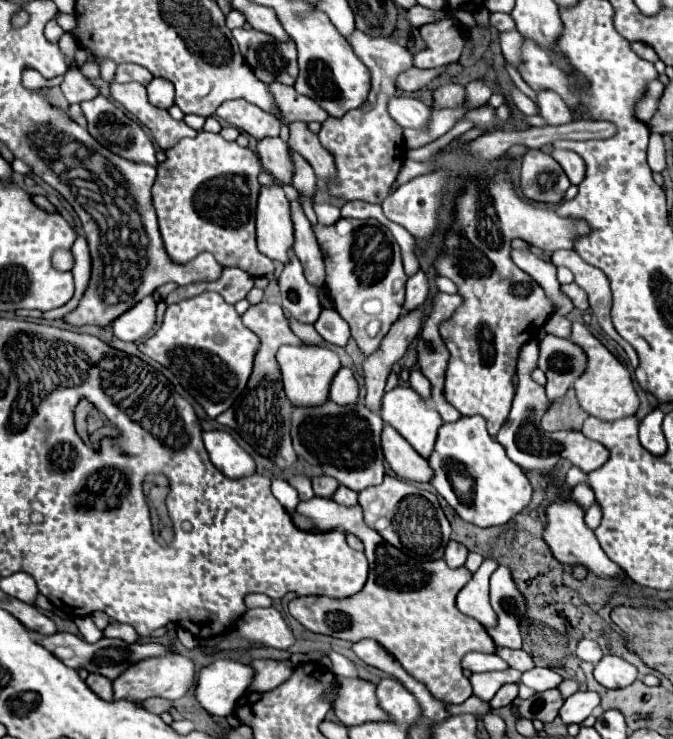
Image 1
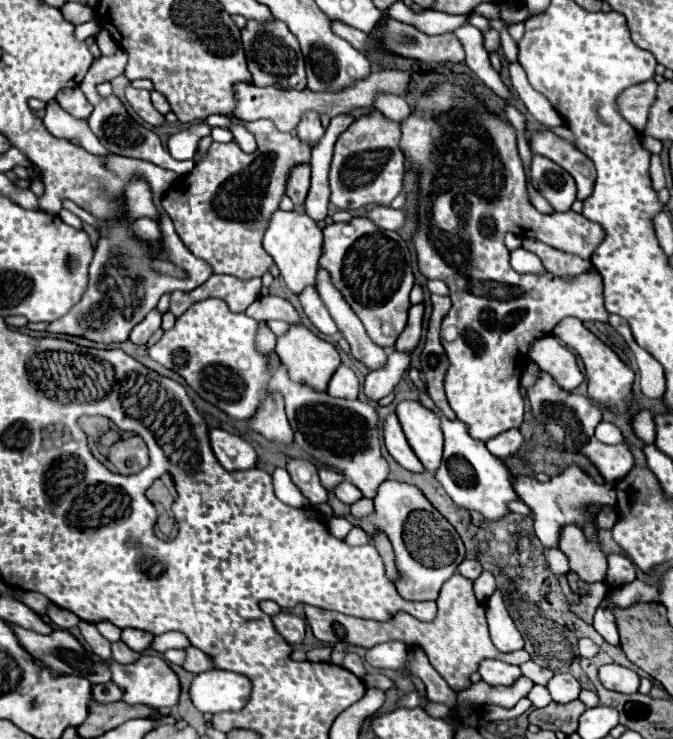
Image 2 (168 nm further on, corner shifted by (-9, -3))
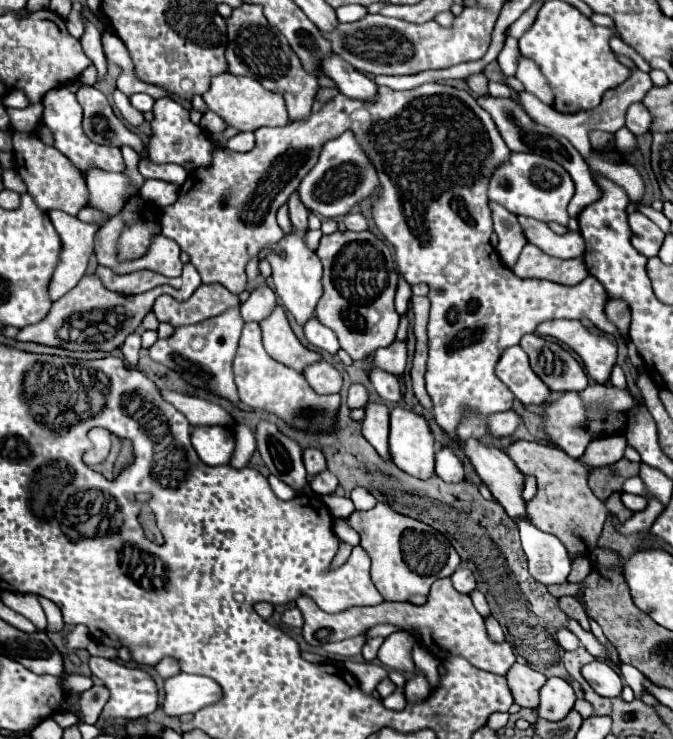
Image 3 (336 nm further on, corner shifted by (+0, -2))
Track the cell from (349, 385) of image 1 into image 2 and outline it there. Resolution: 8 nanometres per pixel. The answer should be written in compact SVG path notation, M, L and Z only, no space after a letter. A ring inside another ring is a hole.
M340 366L330 382L332 388L328 384L328 394L332 394L332 398L358 398L360 382L348 366Z

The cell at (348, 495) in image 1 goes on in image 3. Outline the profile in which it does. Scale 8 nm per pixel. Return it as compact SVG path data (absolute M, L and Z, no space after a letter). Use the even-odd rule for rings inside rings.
M323 471L323 473L315 475L313 481L311 481L311 489L317 495L331 495L337 489L337 485L339 485L337 477L331 471Z

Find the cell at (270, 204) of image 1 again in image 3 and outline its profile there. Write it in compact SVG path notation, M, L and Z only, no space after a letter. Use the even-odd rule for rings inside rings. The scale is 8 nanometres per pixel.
M293 231L289 235L285 235L279 241L279 247L287 253L285 259L281 259L279 255L269 255L269 263L273 267L273 285L275 285L275 293L281 297L281 303L293 313L295 321L303 327L313 315L315 315L315 305L319 301L319 297L323 295L323 285L321 285L321 261L319 257L307 249L307 245L303 243L303 235L299 231Z

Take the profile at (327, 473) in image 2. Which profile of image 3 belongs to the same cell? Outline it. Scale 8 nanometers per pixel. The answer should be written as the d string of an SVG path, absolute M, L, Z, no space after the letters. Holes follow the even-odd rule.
M303 449L303 463L305 463L305 469L309 475L317 475L327 469L325 457L319 449Z

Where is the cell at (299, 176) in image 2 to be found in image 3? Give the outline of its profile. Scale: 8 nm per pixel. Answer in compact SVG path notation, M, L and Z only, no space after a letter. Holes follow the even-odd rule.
M293 193L293 195L289 197L287 205L289 205L289 215L291 215L293 227L295 227L297 231L307 231L307 229L309 229L309 227L307 227L307 217L309 217L309 213L307 213L305 205L299 201L299 195Z

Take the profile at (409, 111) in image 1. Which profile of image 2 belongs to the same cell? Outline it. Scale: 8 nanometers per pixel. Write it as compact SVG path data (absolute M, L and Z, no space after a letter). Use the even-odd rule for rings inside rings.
M390 94L378 96L374 108L378 108L384 116L388 116L390 120L396 120L396 122L402 122L410 114L410 106L408 106L406 98L402 98L402 96L390 96Z

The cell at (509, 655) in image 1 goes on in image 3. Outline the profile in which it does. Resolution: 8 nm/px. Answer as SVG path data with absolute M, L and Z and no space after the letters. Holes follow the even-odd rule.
M515 663L507 671L505 679L507 679L507 685L509 685L511 693L513 693L513 701L519 707L535 709L539 705L539 691L547 681L545 675L541 675L539 671L531 669L529 665Z

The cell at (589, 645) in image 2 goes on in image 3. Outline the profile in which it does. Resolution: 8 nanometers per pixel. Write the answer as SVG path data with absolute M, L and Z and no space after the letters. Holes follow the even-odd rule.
M559 627L557 629L557 643L565 649L565 651L573 651L579 647L579 639L565 627Z

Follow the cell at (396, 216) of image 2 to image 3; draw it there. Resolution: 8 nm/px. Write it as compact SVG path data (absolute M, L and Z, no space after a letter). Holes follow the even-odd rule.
M347 213L343 217L343 225L349 229L349 231L365 231L367 229L367 219L361 215L361 213Z

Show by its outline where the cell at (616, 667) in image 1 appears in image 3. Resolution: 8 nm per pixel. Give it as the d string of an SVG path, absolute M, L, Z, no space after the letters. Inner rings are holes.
M591 661L581 667L583 679L593 687L593 691L601 697L619 697L623 683L617 671L605 661Z

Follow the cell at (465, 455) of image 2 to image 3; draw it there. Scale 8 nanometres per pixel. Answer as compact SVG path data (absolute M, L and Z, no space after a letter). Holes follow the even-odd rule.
M443 447L437 451L435 457L435 473L445 481L445 483L461 483L465 477L461 461L455 457L455 453L449 447Z

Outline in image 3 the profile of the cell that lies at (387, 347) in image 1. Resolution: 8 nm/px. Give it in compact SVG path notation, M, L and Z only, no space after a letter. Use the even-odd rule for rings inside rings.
M353 383L353 385L349 387L349 395L347 395L347 405L349 405L349 409L359 409L359 407L363 407L363 405L367 403L367 399L369 399L369 393L367 393L367 389L365 389L363 385Z

